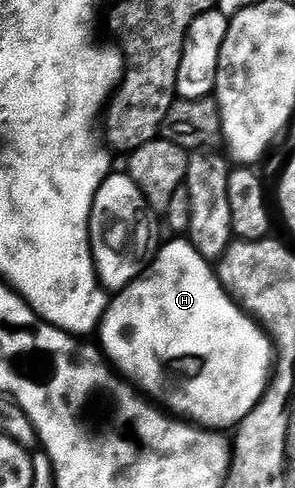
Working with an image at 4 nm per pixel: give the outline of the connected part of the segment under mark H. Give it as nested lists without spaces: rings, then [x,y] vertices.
[[[172,239],[176,240],[169,244],[167,241],[161,247],[143,276],[111,297],[98,329],[99,343],[108,359],[127,379],[177,417],[201,428],[235,429],[260,407],[260,401],[270,387],[274,344],[269,333],[224,287],[217,269],[192,245],[192,241]]]

